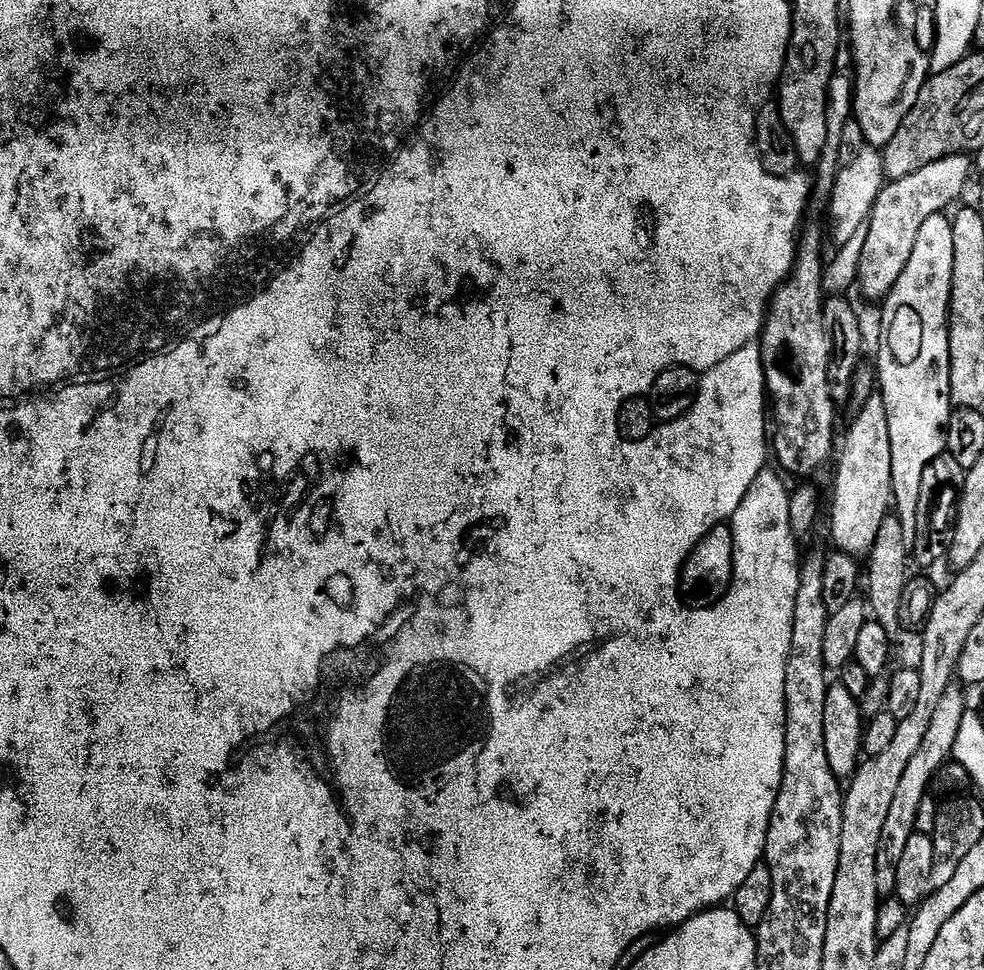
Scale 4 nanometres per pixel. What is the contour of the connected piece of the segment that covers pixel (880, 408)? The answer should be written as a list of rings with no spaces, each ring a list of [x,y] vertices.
[[[873,394],[869,397],[867,401],[859,405],[858,410],[860,413],[856,416],[856,421],[848,428],[848,433],[844,436],[844,449],[839,449],[838,459],[835,461],[836,464],[836,481],[832,484],[832,540],[837,549],[851,556],[857,558],[867,557],[868,553],[872,551],[874,542],[878,538],[878,530],[882,526],[882,522],[889,515],[888,507],[893,507],[894,501],[892,499],[892,463],[890,462],[890,428],[886,422],[886,406],[884,405],[884,400],[880,395]]]

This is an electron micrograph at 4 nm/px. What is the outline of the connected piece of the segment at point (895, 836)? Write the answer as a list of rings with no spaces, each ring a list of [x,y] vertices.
[[[955,690],[944,693],[944,697],[938,702],[938,708],[934,710],[934,716],[930,718],[930,730],[926,730],[926,738],[922,738],[922,746],[918,746],[918,752],[914,758],[910,758],[910,764],[902,773],[902,780],[898,782],[898,788],[894,790],[894,800],[890,802],[890,812],[886,814],[886,820],[882,822],[882,836],[878,838],[876,847],[876,881],[878,882],[878,894],[882,898],[888,898],[896,890],[896,867],[902,858],[906,848],[906,842],[917,835],[916,819],[918,808],[924,797],[929,795],[928,783],[935,781],[937,772],[949,763],[953,755],[958,726],[962,726],[962,718],[966,711],[964,700]]]

